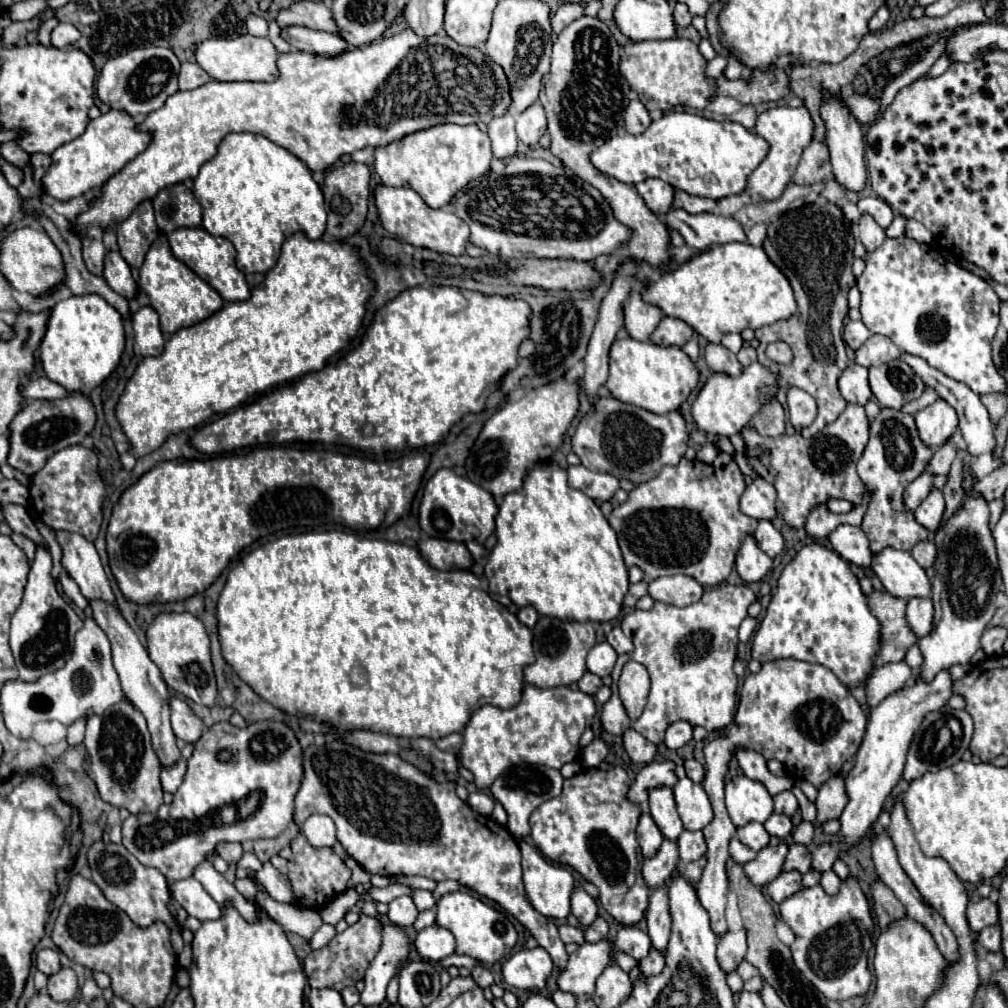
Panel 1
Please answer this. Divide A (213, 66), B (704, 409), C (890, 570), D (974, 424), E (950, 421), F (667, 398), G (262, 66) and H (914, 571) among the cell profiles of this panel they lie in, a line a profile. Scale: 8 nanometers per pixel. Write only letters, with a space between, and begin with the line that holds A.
A G
B
C H
D
E
F

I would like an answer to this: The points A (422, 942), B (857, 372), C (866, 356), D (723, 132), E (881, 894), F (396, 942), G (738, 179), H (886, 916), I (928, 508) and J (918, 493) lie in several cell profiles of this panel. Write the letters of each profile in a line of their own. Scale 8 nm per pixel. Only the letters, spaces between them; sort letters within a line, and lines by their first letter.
A
B
C
D G
E H
F
I
J

